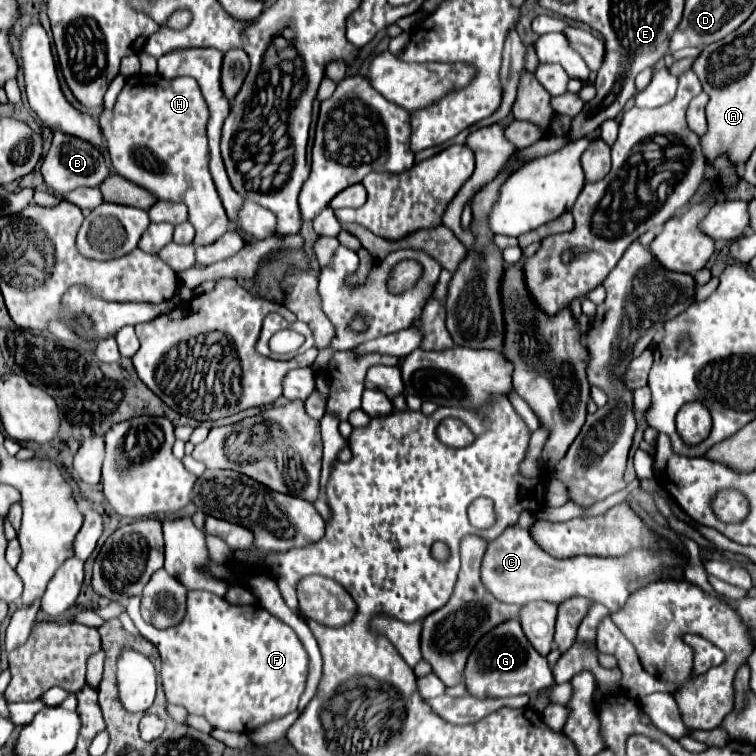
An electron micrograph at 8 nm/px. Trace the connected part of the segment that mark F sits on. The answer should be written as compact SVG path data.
M188 592L186 618L176 628L168 630L158 630L140 616L138 598L128 598L126 612L140 634L160 652L162 684L170 704L178 704L192 714L206 716L214 728L236 732L250 732L256 726L282 718L298 708L298 700L308 678L308 654L296 632L262 606L232 606L212 592Z

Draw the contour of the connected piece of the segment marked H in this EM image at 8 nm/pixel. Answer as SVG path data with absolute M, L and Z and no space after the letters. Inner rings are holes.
M158 74L130 76L114 110L104 110L100 116L114 170L126 180L152 190L158 200L184 202L188 206L188 220L196 228L196 246L214 244L228 232L228 218L208 172L206 120L208 106L196 80L160 80Z

